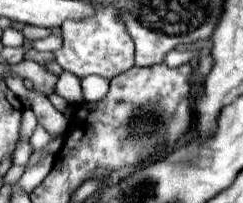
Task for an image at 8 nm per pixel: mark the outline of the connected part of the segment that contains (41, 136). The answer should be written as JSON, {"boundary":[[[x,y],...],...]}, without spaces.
{"boundary":[[[37,126],[35,132],[33,132],[33,136],[31,136],[31,148],[33,148],[33,154],[41,152],[41,150],[51,142],[51,140],[53,140],[53,136],[51,136],[45,128]]]}

